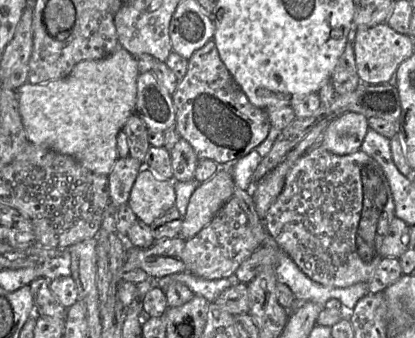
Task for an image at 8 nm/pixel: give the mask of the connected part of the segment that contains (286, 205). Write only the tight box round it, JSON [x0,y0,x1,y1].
[262,145,395,288]

